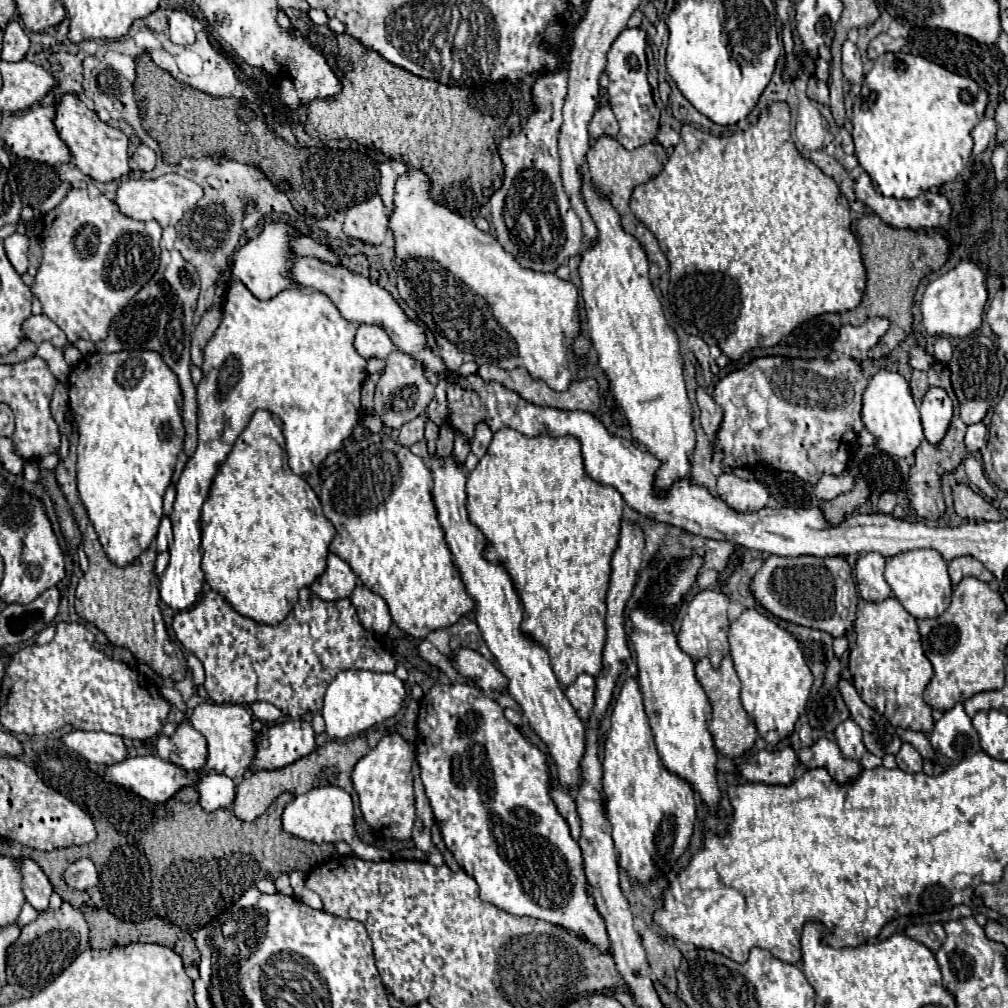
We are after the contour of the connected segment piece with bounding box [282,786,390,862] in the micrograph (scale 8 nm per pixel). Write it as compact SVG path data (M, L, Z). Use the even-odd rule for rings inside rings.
M324 786L324 788L312 788L310 792L296 796L282 812L282 828L284 832L308 840L308 842L316 842L316 844L324 844L324 842L338 842L344 840L350 844L352 852L362 858L362 860L372 860L372 862L382 862L390 858L390 852L374 848L364 844L354 830L354 808L352 808L352 798L348 796L348 792L344 792L342 788L336 786Z

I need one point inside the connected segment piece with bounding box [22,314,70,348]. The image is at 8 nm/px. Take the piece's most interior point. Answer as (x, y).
(38, 328)

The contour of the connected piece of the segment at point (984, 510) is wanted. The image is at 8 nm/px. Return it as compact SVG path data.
M966 484L952 486L956 514L968 520L1000 520L998 510Z

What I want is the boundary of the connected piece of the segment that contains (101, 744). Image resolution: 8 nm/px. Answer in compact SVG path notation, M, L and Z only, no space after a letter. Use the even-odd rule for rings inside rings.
M72 730L60 736L60 742L68 746L70 750L76 750L80 756L84 756L88 762L96 764L116 764L126 758L126 746L120 736L108 734L108 732L84 732L84 730Z

